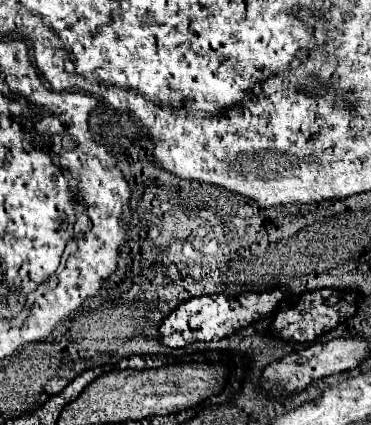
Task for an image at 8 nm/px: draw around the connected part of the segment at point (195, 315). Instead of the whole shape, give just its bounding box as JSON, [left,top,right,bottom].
[160,289,286,349]

